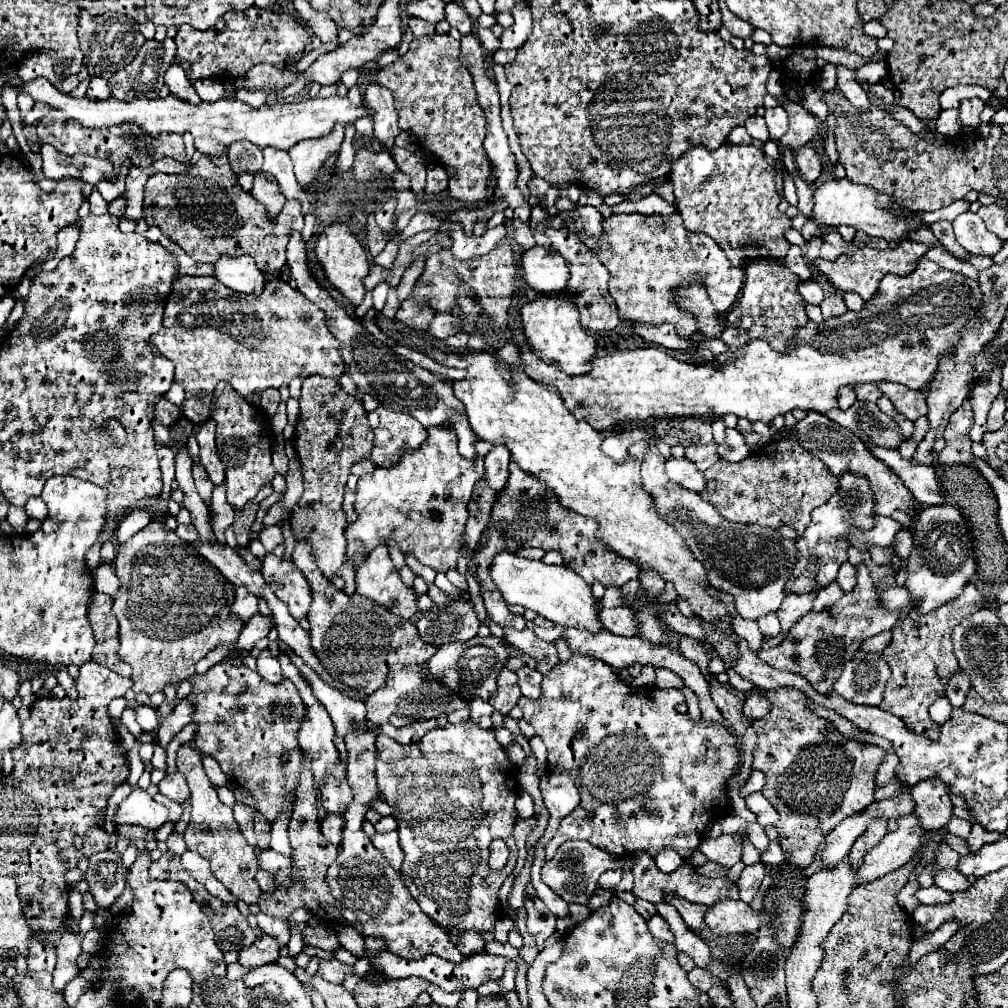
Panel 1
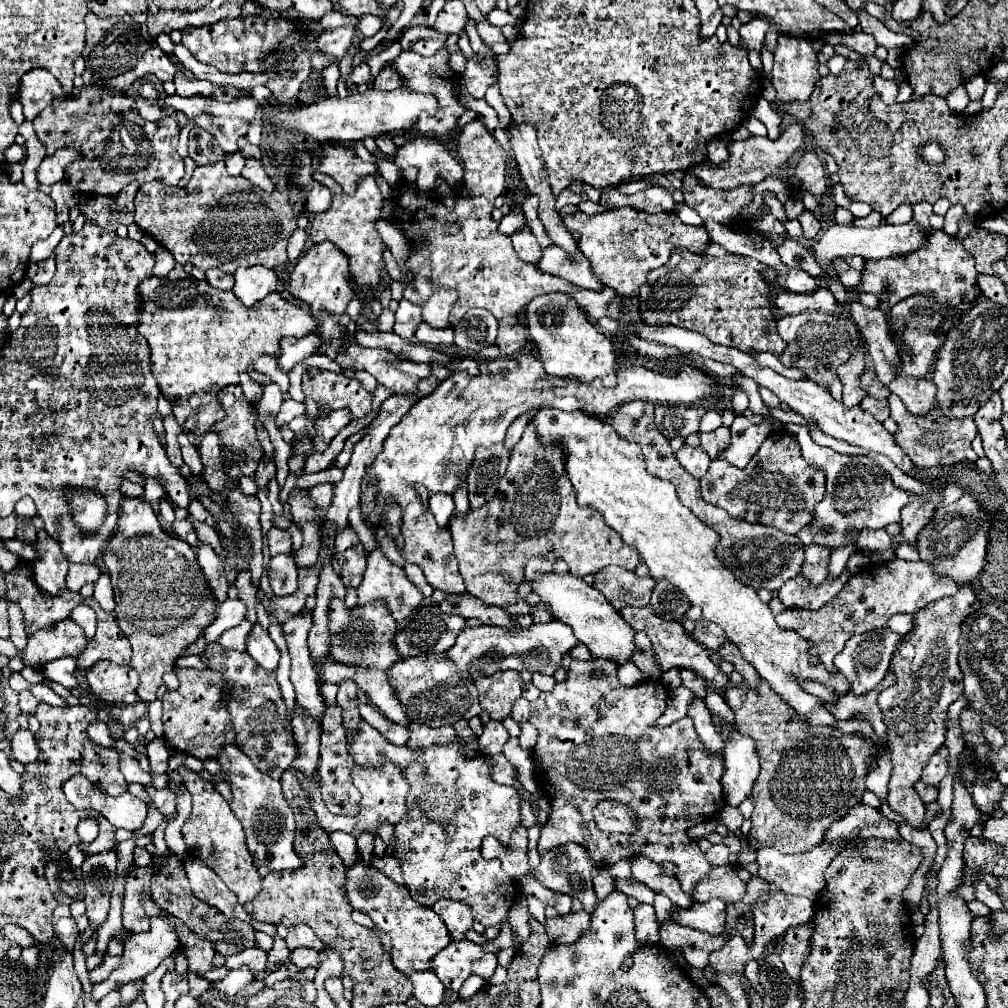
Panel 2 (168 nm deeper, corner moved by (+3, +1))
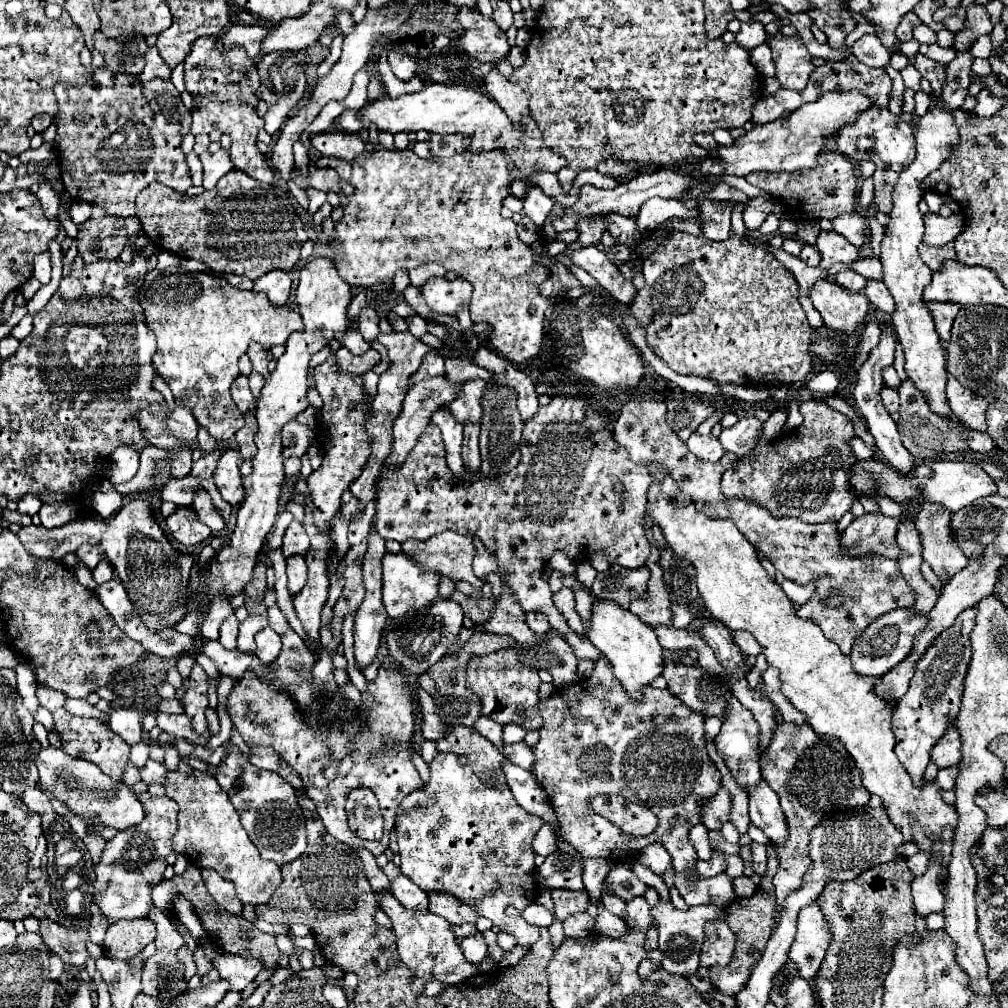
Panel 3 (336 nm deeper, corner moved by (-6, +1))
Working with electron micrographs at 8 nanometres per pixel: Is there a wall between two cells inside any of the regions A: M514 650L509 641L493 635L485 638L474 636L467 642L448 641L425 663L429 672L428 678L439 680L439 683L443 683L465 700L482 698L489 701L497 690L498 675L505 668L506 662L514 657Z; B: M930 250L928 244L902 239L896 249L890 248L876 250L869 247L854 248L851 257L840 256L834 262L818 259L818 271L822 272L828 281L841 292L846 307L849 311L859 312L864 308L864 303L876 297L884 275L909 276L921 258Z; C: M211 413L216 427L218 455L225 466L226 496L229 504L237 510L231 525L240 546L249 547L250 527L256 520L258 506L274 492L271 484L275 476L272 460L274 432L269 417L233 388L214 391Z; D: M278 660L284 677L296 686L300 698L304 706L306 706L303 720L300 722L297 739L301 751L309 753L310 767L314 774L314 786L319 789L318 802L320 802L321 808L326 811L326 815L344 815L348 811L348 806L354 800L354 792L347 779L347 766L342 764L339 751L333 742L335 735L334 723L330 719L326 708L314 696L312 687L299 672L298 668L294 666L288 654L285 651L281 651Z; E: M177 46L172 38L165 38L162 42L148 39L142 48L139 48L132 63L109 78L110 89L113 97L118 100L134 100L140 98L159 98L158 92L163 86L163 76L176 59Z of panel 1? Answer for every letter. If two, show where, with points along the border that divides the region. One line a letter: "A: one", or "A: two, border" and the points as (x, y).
A: one
B: two, border (841, 292), (843, 290), (854, 291), (865, 302)
C: two, border (270, 483), (264, 484), (255, 496), (237, 511)
D: two, border (339, 758), (327, 771), (324, 777), (325, 781), (319, 789)
E: one

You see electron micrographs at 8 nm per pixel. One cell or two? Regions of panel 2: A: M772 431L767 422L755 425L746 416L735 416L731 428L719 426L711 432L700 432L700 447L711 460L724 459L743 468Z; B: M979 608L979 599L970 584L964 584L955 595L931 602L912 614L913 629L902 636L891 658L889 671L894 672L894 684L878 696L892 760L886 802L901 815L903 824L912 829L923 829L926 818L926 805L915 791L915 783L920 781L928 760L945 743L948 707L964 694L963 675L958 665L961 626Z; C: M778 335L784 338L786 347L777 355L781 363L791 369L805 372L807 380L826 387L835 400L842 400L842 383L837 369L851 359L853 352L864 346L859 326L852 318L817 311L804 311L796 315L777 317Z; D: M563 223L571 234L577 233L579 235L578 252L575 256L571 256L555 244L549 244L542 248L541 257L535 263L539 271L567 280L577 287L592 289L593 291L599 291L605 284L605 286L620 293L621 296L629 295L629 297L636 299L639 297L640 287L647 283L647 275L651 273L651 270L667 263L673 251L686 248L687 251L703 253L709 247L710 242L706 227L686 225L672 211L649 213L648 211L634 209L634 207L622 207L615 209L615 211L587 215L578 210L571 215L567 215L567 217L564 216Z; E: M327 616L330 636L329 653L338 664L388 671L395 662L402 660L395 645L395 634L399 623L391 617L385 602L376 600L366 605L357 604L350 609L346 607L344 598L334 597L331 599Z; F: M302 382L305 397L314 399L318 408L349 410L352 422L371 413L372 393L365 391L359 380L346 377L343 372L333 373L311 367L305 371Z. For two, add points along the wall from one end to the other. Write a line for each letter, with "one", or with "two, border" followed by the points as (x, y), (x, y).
A: two, border (730, 428), (729, 443), (720, 453), (720, 458)
B: one
C: one
D: two, border (578, 250), (589, 263), (594, 275), (603, 284)
E: one
F: one

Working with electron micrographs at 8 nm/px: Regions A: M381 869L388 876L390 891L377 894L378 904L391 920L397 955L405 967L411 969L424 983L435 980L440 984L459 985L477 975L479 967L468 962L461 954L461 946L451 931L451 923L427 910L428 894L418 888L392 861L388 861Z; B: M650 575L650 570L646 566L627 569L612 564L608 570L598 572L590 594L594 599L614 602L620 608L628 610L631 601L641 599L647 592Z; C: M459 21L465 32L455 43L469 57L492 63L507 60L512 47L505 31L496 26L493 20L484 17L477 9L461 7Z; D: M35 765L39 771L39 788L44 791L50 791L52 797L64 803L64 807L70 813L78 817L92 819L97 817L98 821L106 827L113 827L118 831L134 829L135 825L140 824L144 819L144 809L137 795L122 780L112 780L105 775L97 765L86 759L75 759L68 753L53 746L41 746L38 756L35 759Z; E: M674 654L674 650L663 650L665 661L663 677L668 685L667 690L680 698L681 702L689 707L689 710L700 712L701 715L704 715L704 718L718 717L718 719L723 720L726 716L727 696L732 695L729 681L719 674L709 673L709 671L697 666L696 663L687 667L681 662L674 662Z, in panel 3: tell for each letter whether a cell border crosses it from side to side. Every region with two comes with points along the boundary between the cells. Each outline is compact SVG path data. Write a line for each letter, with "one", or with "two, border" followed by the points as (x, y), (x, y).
A: two, border (391, 891), (408, 908), (426, 910)
B: one
C: one
D: one
E: one

